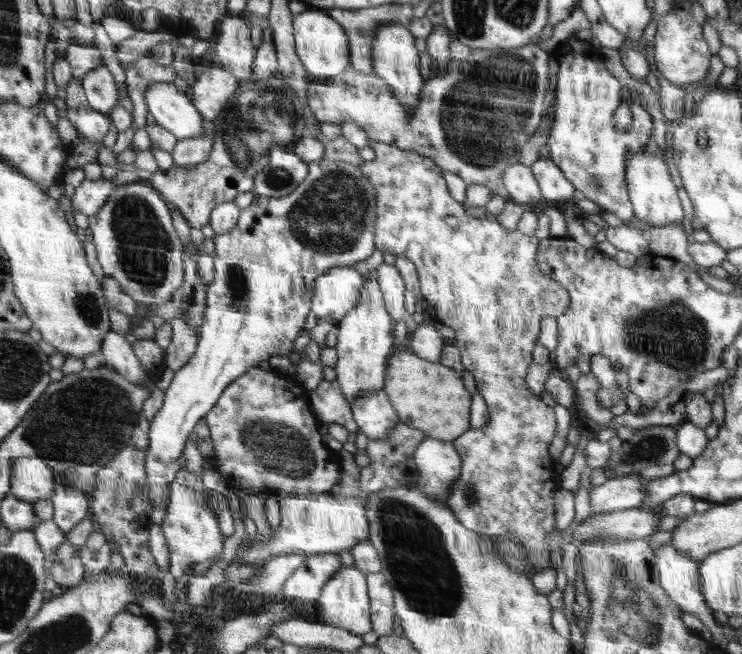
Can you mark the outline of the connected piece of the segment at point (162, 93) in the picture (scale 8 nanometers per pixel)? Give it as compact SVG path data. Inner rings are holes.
M159 80L148 86L144 100L156 123L176 138L193 137L204 132L202 115L172 81Z

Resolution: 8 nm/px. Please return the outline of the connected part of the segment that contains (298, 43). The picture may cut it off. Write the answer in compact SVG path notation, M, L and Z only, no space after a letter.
M310 9L293 16L295 51L311 80L337 77L350 67L349 40L339 22L323 10Z

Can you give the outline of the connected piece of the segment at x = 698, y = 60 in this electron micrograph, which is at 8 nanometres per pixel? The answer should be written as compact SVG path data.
M678 5L675 10L667 12L658 20L654 37L654 58L660 74L672 84L684 86L707 78L712 55L702 37L702 26L685 16L684 6Z

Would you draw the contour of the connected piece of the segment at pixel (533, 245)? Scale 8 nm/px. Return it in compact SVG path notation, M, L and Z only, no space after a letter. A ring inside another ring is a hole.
M373 141L371 147L375 152L376 158L372 161L365 161L365 163L362 163L358 168L364 173L364 176L367 176L367 179L375 188L377 200L377 217L374 229L375 248L383 252L390 252L390 254L394 255L403 254L414 263L419 277L421 294L424 296L426 304L428 304L428 313L436 322L442 323L444 326L454 330L454 334L456 335L455 346L460 352L462 366L474 376L477 391L482 395L482 400L484 400L490 412L490 420L486 426L476 430L469 429L465 432L464 436L455 438L452 441L452 444L455 446L461 458L461 473L451 484L449 495L445 498L445 504L447 504L449 509L454 513L454 516L466 528L474 530L474 532L478 532L481 535L488 535L493 540L496 540L497 536L508 536L508 534L516 536L524 545L526 558L528 558L528 562L531 564L534 574L546 570L546 568L551 568L553 560L550 556L547 536L557 528L553 498L554 493L561 487L560 475L555 469L558 461L554 460L548 453L548 446L550 446L550 443L557 435L555 411L550 406L546 406L546 404L541 401L540 396L535 395L529 389L529 386L526 384L526 377L527 370L532 363L532 352L540 335L540 321L542 321L544 316L554 316L554 318L558 318L558 316L565 314L566 308L570 306L570 296L566 293L566 289L564 289L562 285L546 277L546 275L538 270L536 256L538 245L540 245L541 242L539 238L536 238L534 235L522 234L518 230L508 230L498 221L488 220L486 217L480 219L466 214L465 206L461 202L454 200L447 191L443 170L431 158L426 158L412 151L400 150L399 148L378 141ZM446 218L459 218L460 224L456 227L450 227L450 225L446 223Z

